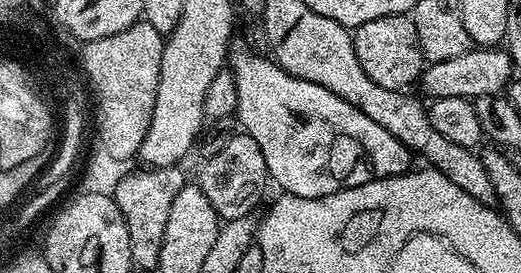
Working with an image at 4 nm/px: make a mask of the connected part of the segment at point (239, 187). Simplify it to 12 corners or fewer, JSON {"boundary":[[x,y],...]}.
{"boundary":[[234,132],[199,184],[218,218],[250,216],[270,180],[259,143]]}

